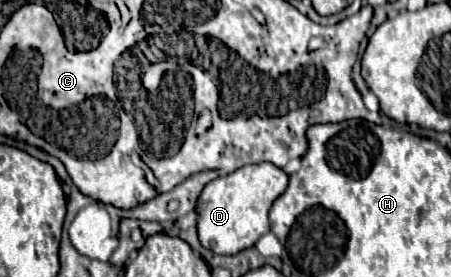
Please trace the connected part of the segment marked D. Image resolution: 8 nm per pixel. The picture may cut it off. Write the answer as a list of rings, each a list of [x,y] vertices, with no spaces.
[[[274,163],[244,165],[224,177],[210,181],[200,193],[196,205],[200,243],[218,255],[234,255],[252,247],[264,233],[270,231],[270,205],[286,191],[286,187],[288,175]]]

